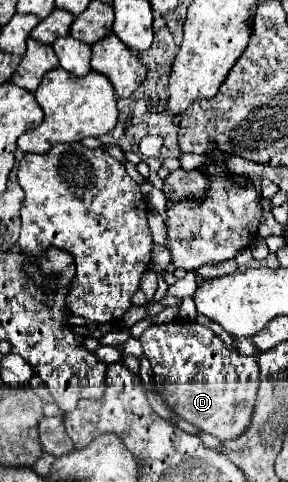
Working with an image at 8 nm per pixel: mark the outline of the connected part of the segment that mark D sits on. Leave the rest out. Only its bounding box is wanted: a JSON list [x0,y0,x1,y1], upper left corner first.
[140,320,260,440]

